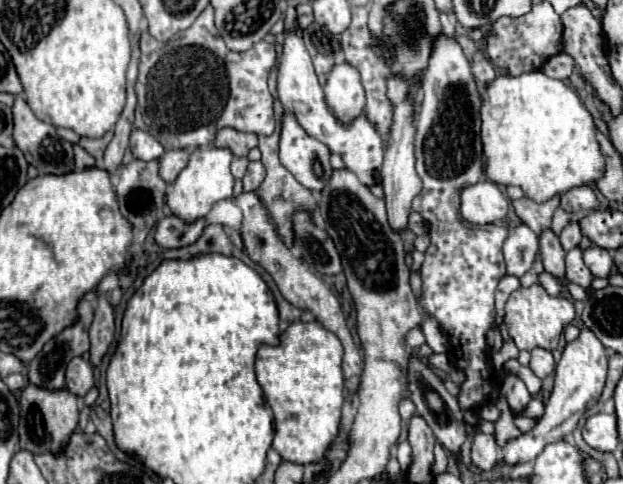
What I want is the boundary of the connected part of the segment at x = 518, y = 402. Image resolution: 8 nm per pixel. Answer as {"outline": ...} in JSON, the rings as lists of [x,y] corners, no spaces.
{"outline":[[[508,374],[506,380],[502,382],[502,394],[506,396],[508,404],[510,404],[510,410],[514,412],[514,416],[520,416],[522,410],[528,406],[528,402],[532,400],[530,392],[526,390],[524,382],[518,378],[518,376],[512,376]]]}

